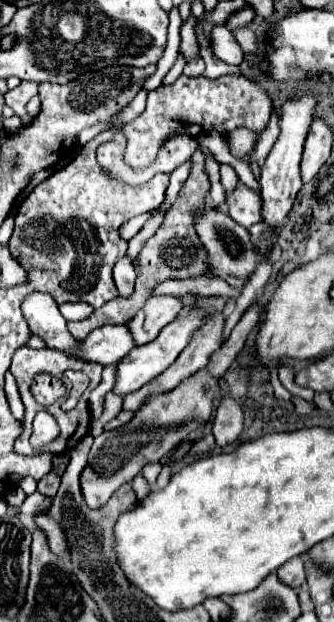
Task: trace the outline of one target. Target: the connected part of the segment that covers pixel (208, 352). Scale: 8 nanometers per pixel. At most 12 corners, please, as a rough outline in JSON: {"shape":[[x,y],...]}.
{"shape":[[224,316],[210,318],[180,358],[124,396],[136,412],[148,394],[176,388],[222,346]]}

